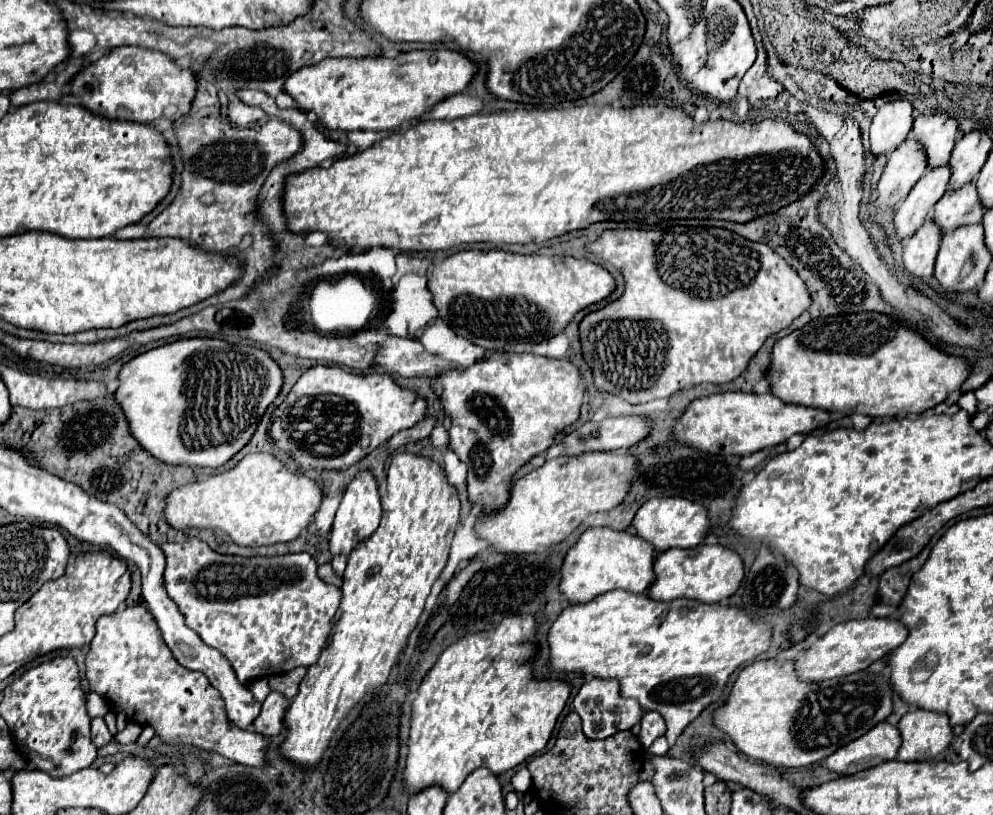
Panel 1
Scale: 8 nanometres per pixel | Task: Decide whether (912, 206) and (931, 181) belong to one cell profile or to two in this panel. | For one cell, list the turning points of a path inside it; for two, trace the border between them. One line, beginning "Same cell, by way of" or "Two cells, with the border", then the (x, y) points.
Same cell, by way of (920, 191)

